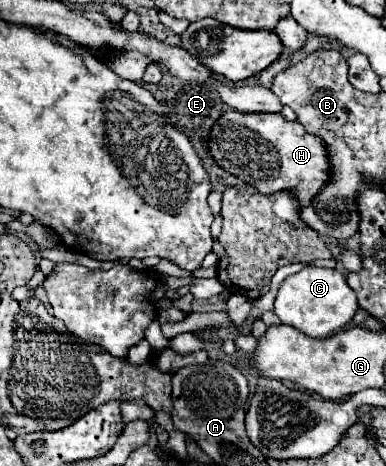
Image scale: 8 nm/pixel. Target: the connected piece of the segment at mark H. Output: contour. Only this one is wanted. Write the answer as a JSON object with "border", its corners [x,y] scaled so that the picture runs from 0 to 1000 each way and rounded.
{"border":[[[580,240],[575,258],[565,258],[560,275],[549,279],[544,296],[544,322],[554,330],[591,335],[591,339],[622,339],[622,352],[632,348],[637,361],[596,361],[585,369],[617,378],[622,386],[658,399],[674,416],[715,416],[715,412],[756,412],[777,442],[798,442],[819,416],[834,412],[834,403],[855,391],[855,343],[845,326],[845,309],[824,296],[798,288],[777,262],[746,262],[731,245],[627,245],[627,240]]]}

